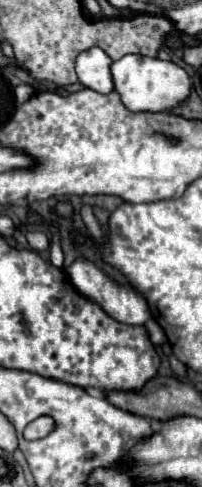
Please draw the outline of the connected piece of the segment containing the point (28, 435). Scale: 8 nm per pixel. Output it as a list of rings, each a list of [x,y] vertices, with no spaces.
[[[43,415],[41,419],[35,419],[33,423],[29,423],[25,427],[25,433],[23,435],[25,435],[25,439],[41,439],[41,437],[49,435],[49,431],[53,431],[53,427],[55,427],[53,417]]]

